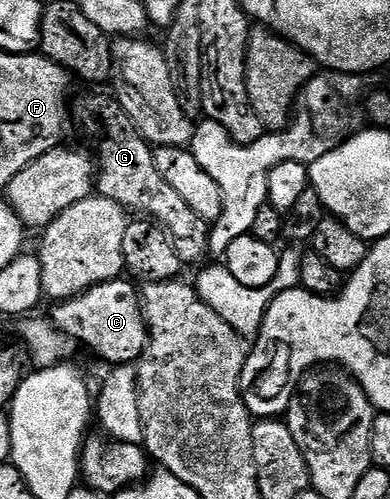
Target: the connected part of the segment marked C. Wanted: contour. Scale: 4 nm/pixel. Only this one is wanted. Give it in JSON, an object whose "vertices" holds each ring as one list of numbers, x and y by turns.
{"vertices":[[126,278,109,280,100,286,92,286,84,294,80,294,71,300,63,300,53,305,52,319,62,332,68,333,82,347,91,348,102,360,107,360,107,365,117,366,120,364,133,365,146,351,148,343,148,329,146,317,142,314,142,301,139,289,129,284]]}

